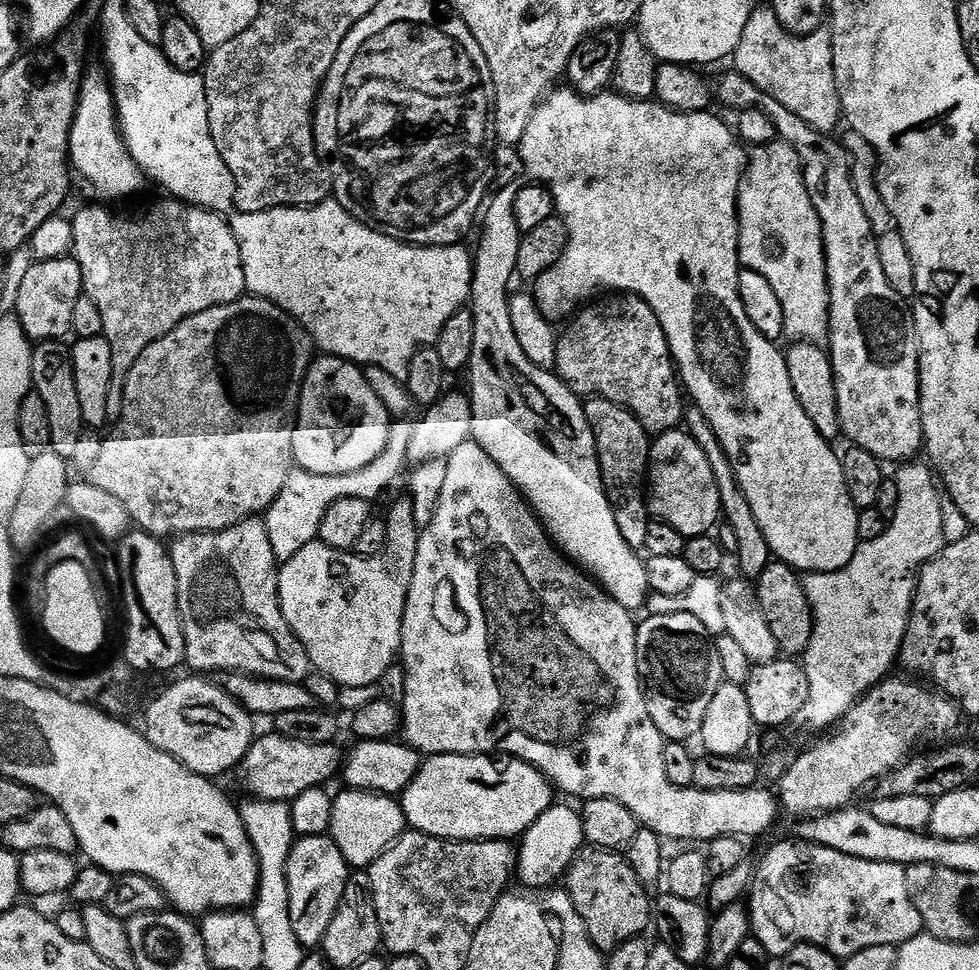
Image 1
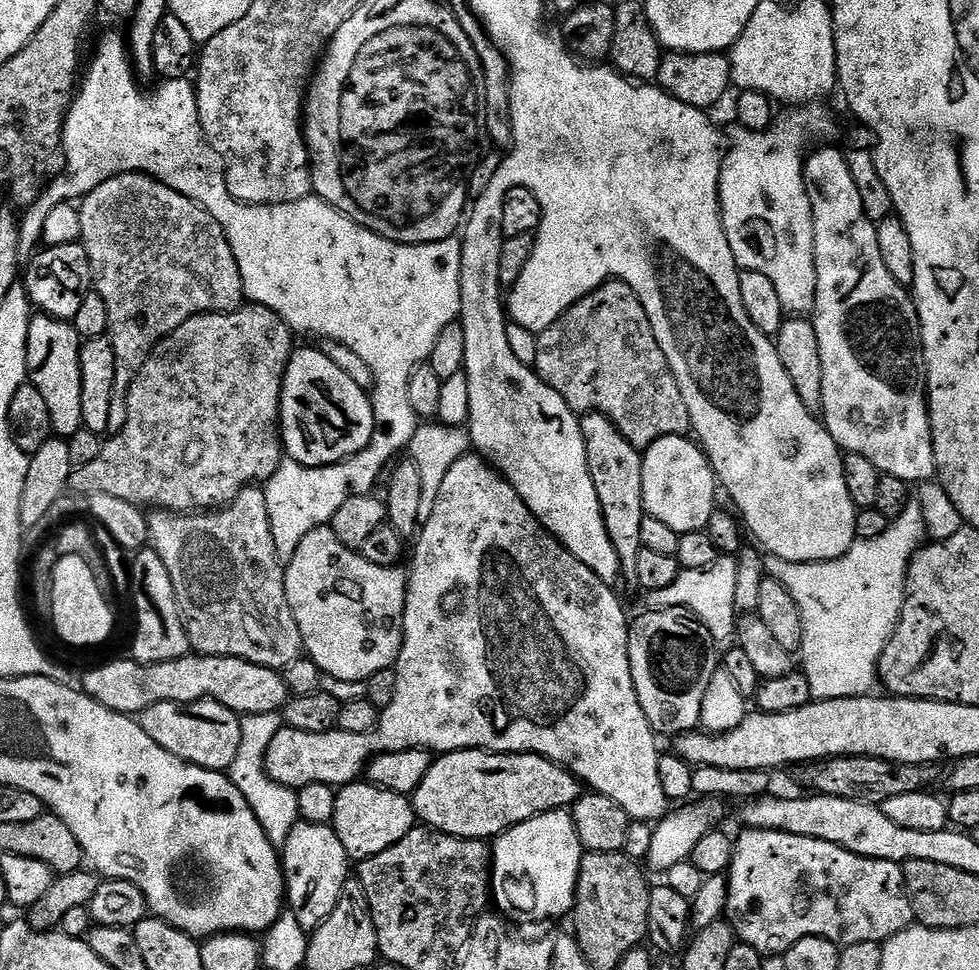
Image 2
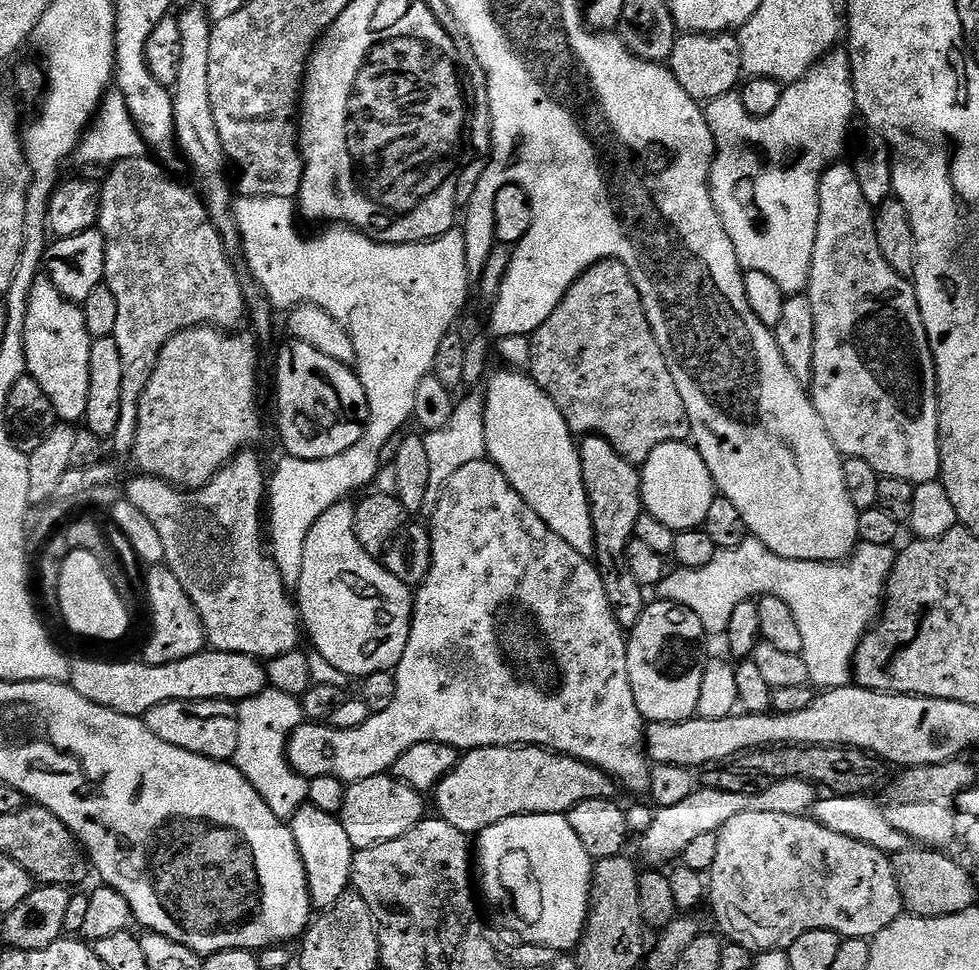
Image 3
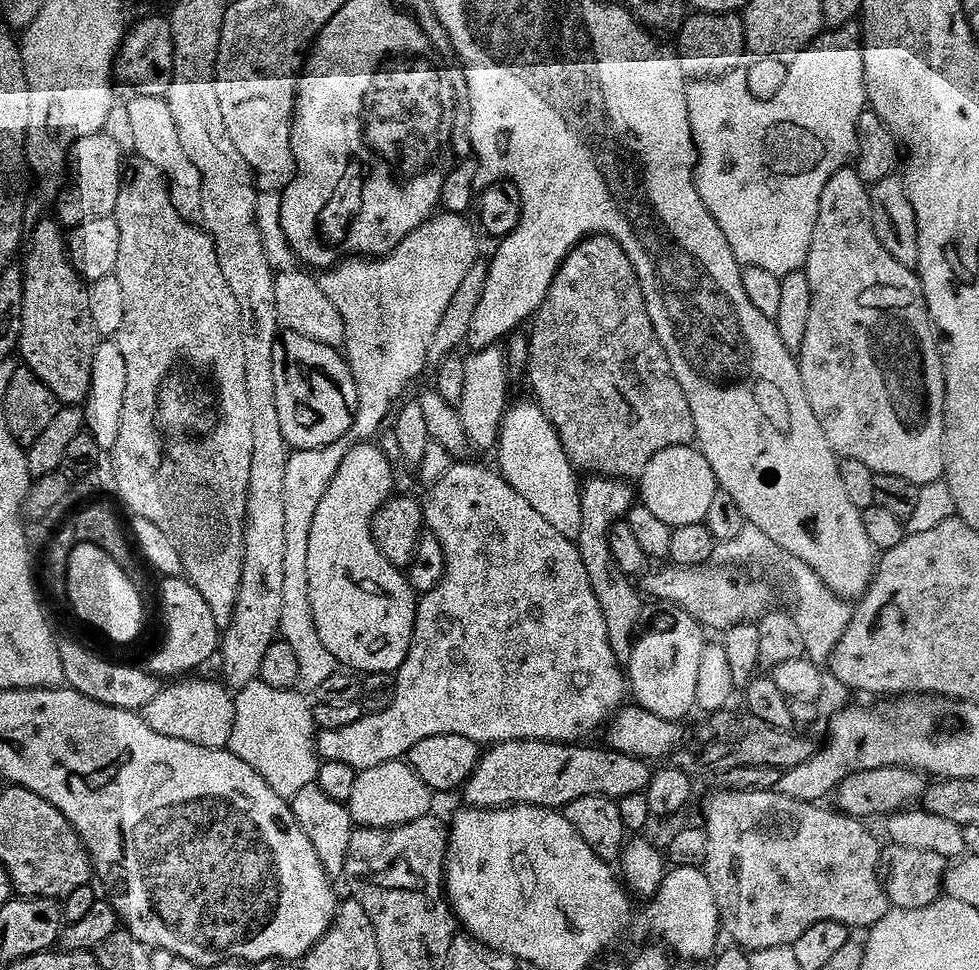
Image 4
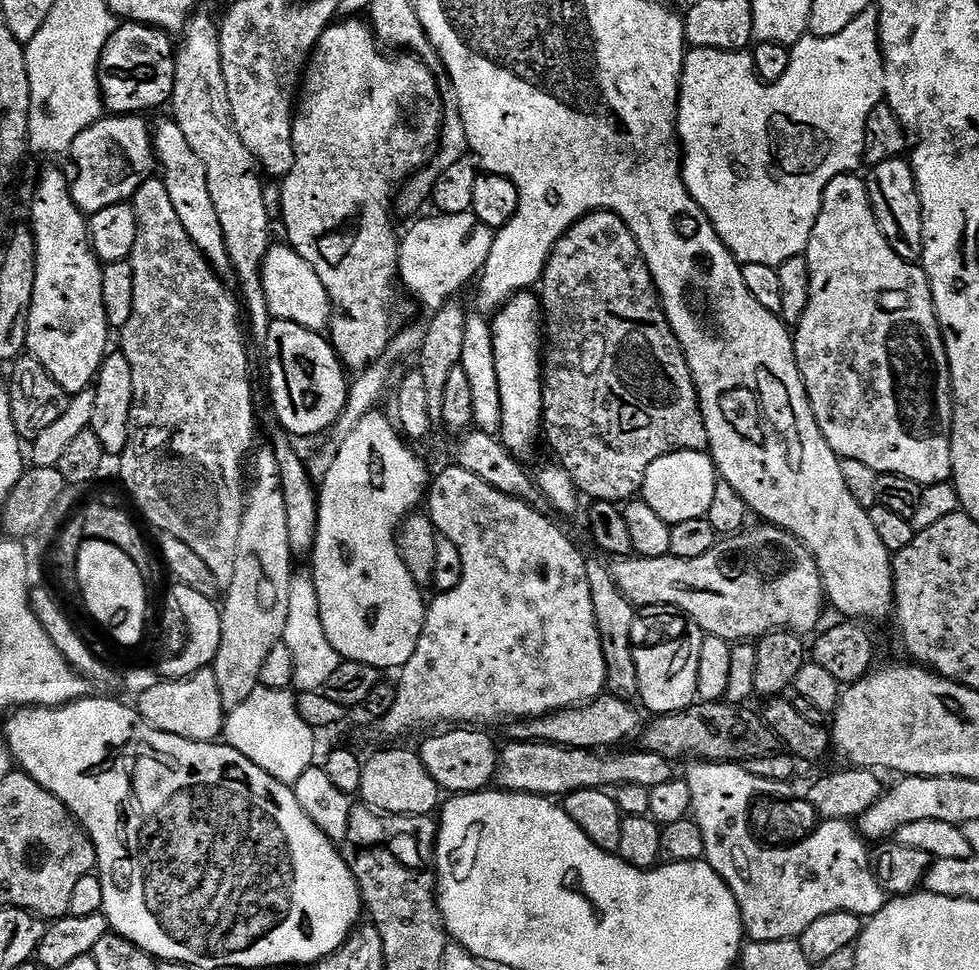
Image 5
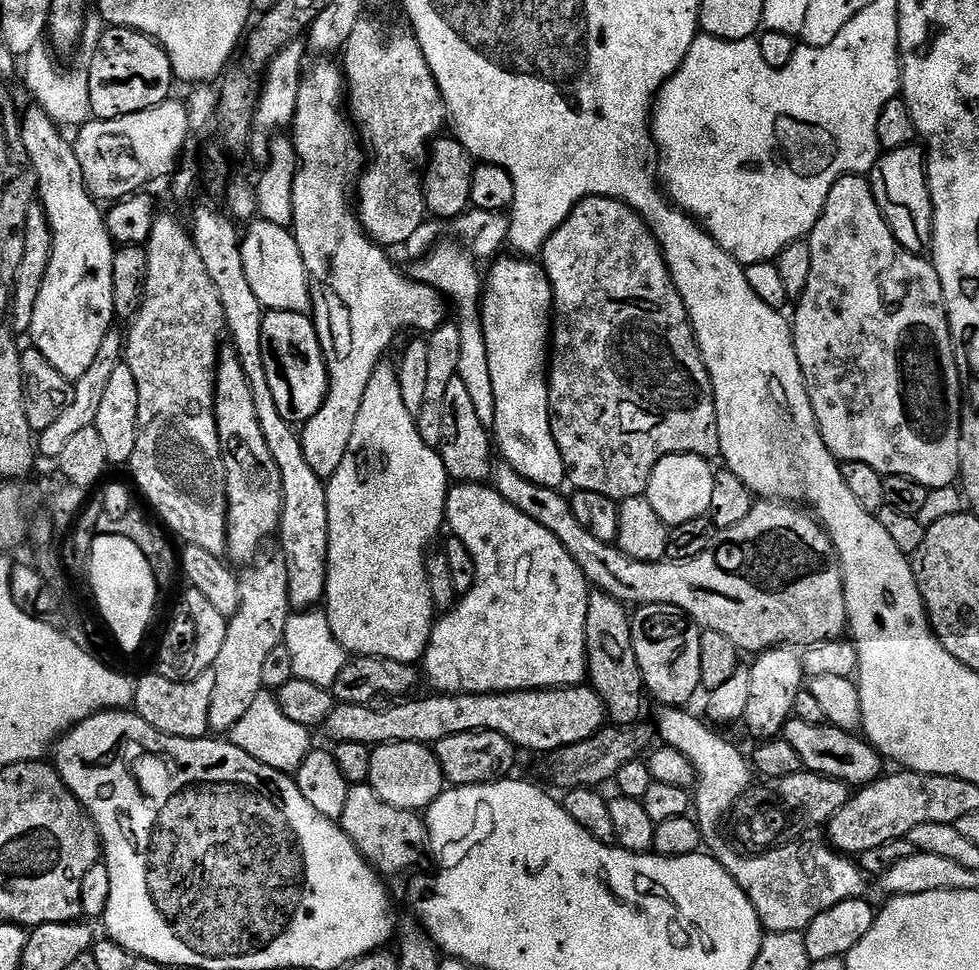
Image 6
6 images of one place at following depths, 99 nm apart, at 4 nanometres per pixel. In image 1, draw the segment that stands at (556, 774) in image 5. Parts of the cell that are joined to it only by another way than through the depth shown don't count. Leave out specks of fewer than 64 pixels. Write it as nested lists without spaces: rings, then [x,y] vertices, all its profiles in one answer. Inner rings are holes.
[[[430,756],[421,763],[420,773],[402,794],[404,818],[414,832],[437,836],[440,840],[506,840],[523,837],[548,808],[553,807],[554,785],[533,764],[515,758],[474,756]]]

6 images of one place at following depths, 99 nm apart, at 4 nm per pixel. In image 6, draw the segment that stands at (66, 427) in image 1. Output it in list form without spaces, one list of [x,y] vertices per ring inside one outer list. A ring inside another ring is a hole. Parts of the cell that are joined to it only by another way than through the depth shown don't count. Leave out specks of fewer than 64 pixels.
[[[39,106],[23,109],[20,121],[22,146],[34,162],[34,174],[38,174],[38,203],[44,208],[48,225],[52,231],[52,253],[50,266],[42,278],[42,290],[38,290],[38,302],[34,302],[34,318],[30,333],[31,343],[67,380],[76,381],[90,370],[102,338],[113,331],[112,320],[117,319],[114,310],[114,254],[117,245],[113,244],[108,233],[108,222],[101,205],[93,200],[82,178],[82,165],[78,163],[73,141],[63,136],[61,125],[52,120],[46,110]]]

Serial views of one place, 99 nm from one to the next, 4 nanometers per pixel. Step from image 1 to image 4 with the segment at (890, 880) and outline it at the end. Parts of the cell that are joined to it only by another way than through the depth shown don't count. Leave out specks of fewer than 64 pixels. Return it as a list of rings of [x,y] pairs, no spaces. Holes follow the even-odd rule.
[[[716,790],[716,793],[708,800],[708,805],[704,808],[704,820],[702,820],[702,826],[706,830],[706,834],[710,834],[710,854],[708,855],[708,863],[706,865],[706,871],[708,874],[708,881],[710,886],[714,890],[714,898],[718,902],[720,907],[720,922],[723,931],[726,933],[733,945],[737,948],[744,949],[745,952],[751,954],[758,950],[774,950],[774,946],[786,946],[790,948],[794,942],[798,942],[798,938],[802,938],[802,934],[806,934],[806,930],[810,930],[810,926],[818,926],[818,922],[842,922],[849,930],[856,930],[856,928],[864,928],[863,930],[870,930],[878,922],[882,922],[882,918],[886,918],[890,911],[890,905],[888,902],[888,896],[884,893],[884,883],[880,881],[880,853],[882,851],[882,844],[872,837],[872,832],[867,823],[863,820],[855,820],[853,816],[846,816],[839,811],[833,810],[831,807],[820,808],[824,806],[817,806],[816,804],[803,804],[801,800],[795,800],[789,796],[784,796],[779,790],[773,790],[771,792],[759,792],[758,790],[750,790],[749,792],[729,792],[727,790]]]

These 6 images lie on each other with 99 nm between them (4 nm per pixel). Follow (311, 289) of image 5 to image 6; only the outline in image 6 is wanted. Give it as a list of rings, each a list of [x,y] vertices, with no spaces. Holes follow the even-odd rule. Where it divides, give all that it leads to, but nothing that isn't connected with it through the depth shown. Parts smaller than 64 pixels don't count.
[[[261,218],[251,221],[248,227],[241,239],[242,262],[254,294],[267,311],[305,313],[311,307],[311,288],[295,235]]]

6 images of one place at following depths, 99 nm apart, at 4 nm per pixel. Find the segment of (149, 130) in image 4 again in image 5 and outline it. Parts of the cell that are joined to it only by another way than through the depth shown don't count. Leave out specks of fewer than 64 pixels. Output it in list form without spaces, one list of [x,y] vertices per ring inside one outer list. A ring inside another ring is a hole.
[[[175,118],[160,120],[151,125],[152,149],[156,152],[156,163],[162,173],[166,186],[166,194],[170,194],[170,202],[174,211],[190,234],[190,242],[198,246],[198,250],[206,258],[206,262],[221,280],[233,279],[230,250],[226,250],[226,234],[222,234],[222,222],[218,222],[218,210],[214,210],[214,202],[210,198],[210,184],[206,182],[206,168],[202,166],[202,158],[194,154],[190,142],[186,142],[186,134],[182,134],[182,126],[178,126]]]

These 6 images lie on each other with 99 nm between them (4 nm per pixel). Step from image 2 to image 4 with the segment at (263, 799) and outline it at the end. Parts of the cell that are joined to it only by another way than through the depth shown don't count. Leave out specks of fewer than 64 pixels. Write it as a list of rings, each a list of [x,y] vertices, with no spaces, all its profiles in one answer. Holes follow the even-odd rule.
[[[261,680],[235,693],[236,717],[228,748],[274,790],[291,798],[306,786],[316,783],[321,759],[316,750],[316,713],[313,705],[299,691],[274,690]]]

